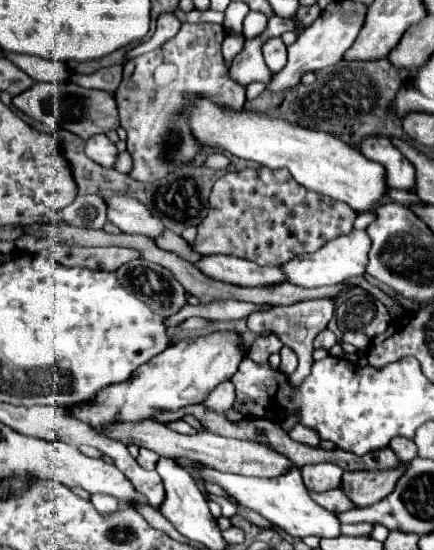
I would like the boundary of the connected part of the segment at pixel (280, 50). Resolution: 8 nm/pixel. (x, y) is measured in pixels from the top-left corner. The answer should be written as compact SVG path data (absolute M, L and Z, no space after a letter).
M269 38L263 46L261 52L265 56L267 66L271 68L271 72L281 70L281 66L285 66L285 58L287 58L287 46L283 44L281 38Z

